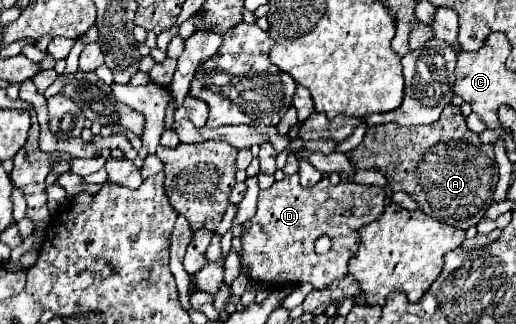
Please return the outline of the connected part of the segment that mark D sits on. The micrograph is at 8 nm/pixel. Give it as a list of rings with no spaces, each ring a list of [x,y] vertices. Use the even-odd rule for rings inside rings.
[[[297,174],[285,176],[259,192],[257,212],[243,224],[241,272],[255,284],[269,284],[267,288],[275,288],[271,284],[313,284],[315,290],[329,286],[347,274],[347,264],[359,246],[357,230],[383,213],[385,197],[384,189],[377,185],[340,182],[333,186],[327,178],[321,178],[315,186],[301,188]],[[321,236],[329,236],[331,240],[327,254],[315,254],[313,250],[315,240]]]

